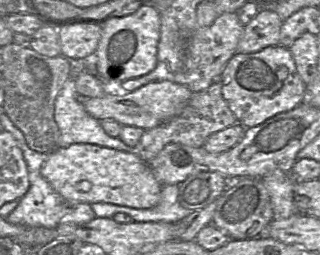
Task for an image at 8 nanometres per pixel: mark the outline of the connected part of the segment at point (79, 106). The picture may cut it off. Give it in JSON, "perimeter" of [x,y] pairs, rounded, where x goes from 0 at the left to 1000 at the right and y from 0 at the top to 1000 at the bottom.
{"perimeter":[[[231,290],[203,318],[172,388],[169,467],[188,514],[181,576],[275,561],[422,596],[422,580],[397,573],[372,537],[341,533],[313,475],[272,443],[259,416],[259,380],[234,349]]]}

